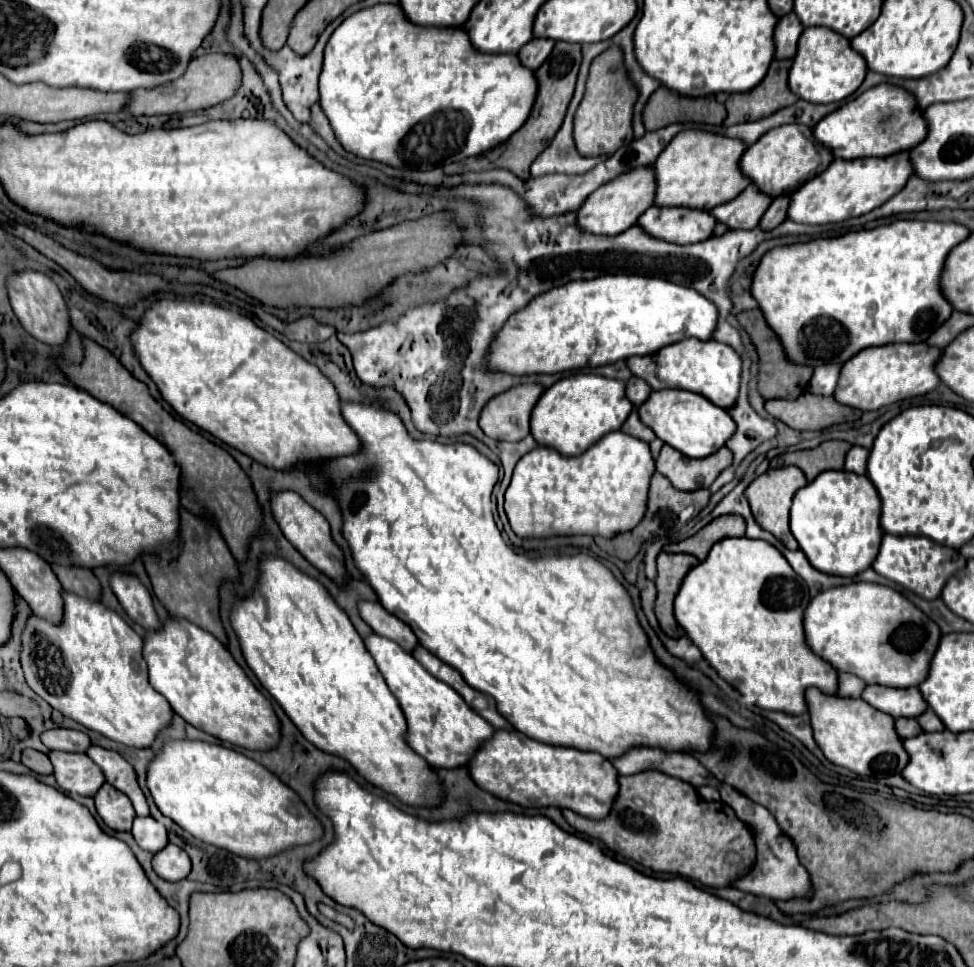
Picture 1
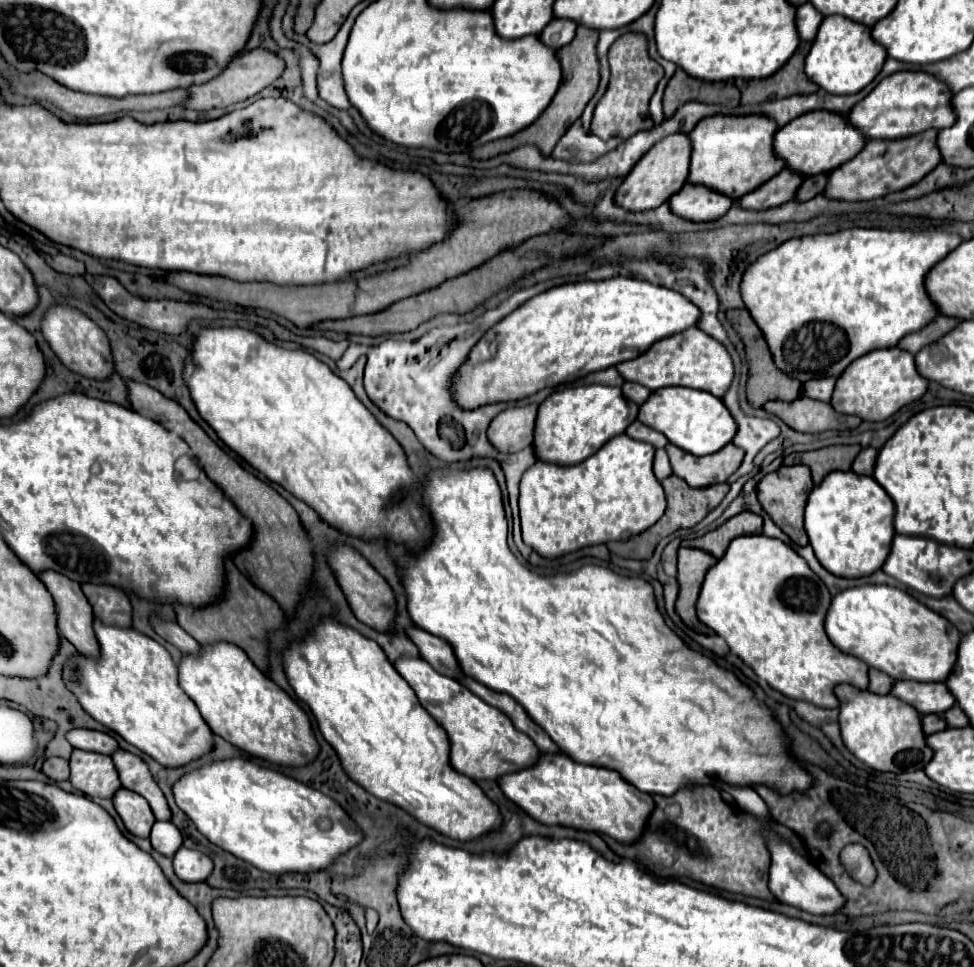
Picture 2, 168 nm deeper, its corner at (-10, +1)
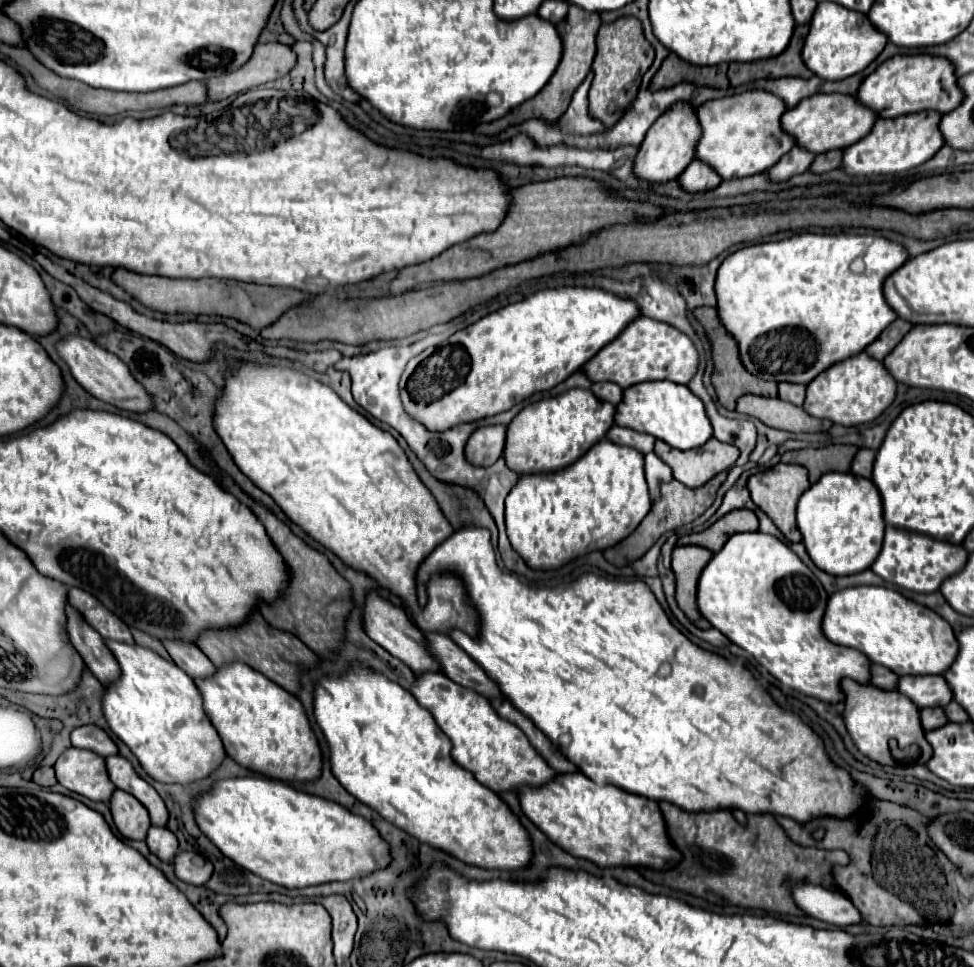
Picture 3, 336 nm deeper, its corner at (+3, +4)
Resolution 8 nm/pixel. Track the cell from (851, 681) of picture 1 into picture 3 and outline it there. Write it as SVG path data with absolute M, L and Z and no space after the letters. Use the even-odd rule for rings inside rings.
M872 665L870 673L872 673L870 685L878 687L878 689L894 689L894 685L898 681L896 673L890 673L890 669L886 669L882 665Z

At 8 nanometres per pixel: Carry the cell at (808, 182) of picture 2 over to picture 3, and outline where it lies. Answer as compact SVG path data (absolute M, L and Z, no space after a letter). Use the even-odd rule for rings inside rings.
M830 151L830 153L822 153L818 155L812 165L810 165L810 171L812 173L826 173L826 171L832 171L838 167L840 163L840 157L842 157L842 151Z

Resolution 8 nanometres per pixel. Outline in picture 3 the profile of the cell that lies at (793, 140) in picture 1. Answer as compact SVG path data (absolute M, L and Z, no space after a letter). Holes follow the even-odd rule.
M816 93L808 99L802 99L794 109L788 109L782 115L782 129L796 141L798 147L810 149L810 153L820 155L832 149L846 149L860 141L874 125L874 115L870 109L862 107L856 97L840 95L840 93Z

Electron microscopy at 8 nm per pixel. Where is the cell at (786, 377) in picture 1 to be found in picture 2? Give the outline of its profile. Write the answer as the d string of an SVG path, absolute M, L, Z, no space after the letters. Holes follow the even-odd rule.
M741 308L741 310L727 310L725 312L731 328L739 334L743 346L745 346L745 356L747 356L747 364L749 364L749 378L747 378L747 402L753 408L761 408L765 402L769 400L781 400L781 402L791 402L795 398L801 396L801 382L795 378L785 376L775 364L773 358L769 354L769 348L765 344L765 338L761 334L761 330L757 328L757 324L751 320L751 314Z

